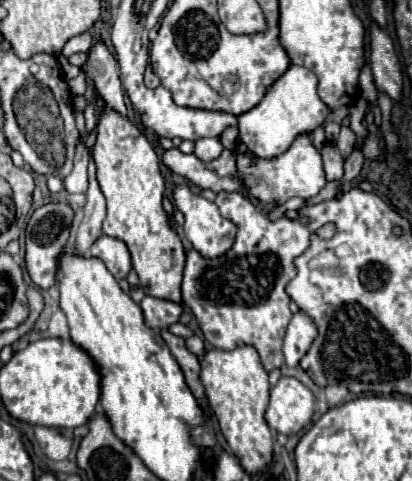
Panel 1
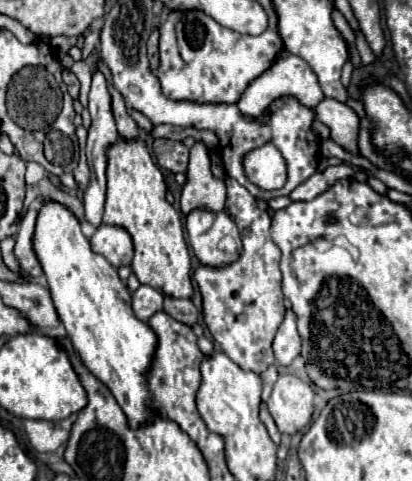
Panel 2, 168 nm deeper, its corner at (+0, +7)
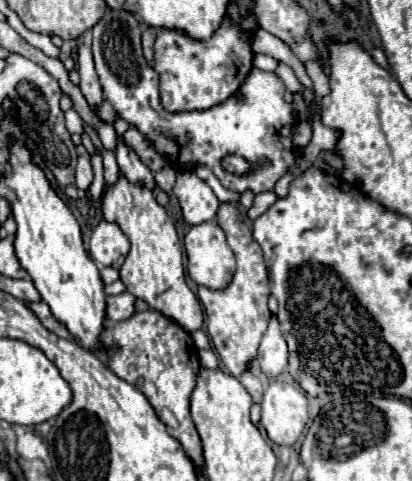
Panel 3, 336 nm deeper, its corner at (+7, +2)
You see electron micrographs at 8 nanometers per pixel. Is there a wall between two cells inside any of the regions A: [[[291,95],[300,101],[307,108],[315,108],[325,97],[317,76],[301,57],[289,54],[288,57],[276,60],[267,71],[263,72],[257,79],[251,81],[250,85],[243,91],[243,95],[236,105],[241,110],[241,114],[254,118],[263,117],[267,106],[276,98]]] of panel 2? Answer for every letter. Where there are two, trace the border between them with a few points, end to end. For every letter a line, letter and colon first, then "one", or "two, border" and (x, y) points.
A: one

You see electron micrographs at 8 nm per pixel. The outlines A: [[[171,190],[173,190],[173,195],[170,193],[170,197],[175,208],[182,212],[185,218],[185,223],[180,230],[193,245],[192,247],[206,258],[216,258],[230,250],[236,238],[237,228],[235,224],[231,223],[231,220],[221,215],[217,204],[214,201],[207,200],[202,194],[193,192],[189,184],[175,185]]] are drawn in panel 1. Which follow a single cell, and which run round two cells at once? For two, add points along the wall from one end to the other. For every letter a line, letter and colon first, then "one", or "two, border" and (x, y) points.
A: one

